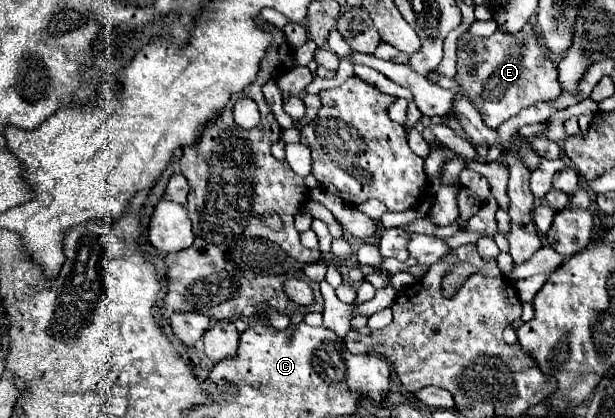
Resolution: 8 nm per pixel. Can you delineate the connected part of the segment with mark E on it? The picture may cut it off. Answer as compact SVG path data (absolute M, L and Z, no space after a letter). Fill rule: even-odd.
M530 24L516 34L498 28L498 32L494 32L490 38L474 38L470 32L466 32L462 40L464 44L474 42L476 48L474 56L470 56L470 52L458 52L458 72L454 80L474 102L486 126L498 128L522 108L536 102L552 102L560 96L562 90L558 84L558 68L540 46L540 38Z

